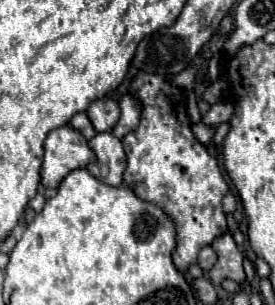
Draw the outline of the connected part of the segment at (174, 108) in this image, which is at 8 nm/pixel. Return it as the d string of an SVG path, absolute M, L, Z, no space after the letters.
M138 72L130 86L130 94L142 102L142 120L136 132L122 138L128 156L124 184L134 184L134 194L140 200L160 206L174 222L176 248L172 260L180 272L186 272L190 264L196 264L200 248L210 246L214 238L228 232L222 210L222 198L228 192L228 184L222 178L218 160L192 136L186 96L180 88L168 84L158 74Z

